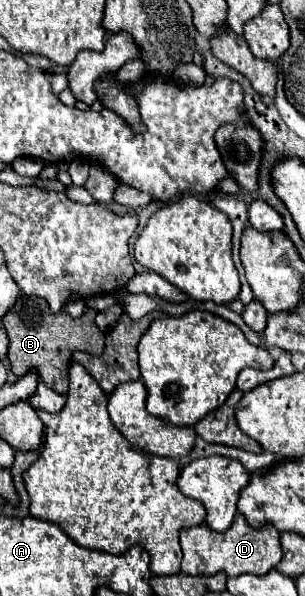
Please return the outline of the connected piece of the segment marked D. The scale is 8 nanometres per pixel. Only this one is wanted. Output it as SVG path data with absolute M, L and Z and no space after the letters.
M236 516L232 526L226 532L214 532L206 524L182 528L180 530L180 546L182 546L182 572L196 576L212 576L224 570L228 576L238 574L266 574L270 572L282 558L280 548L280 532L272 524L262 524L262 528L252 528L244 516Z

